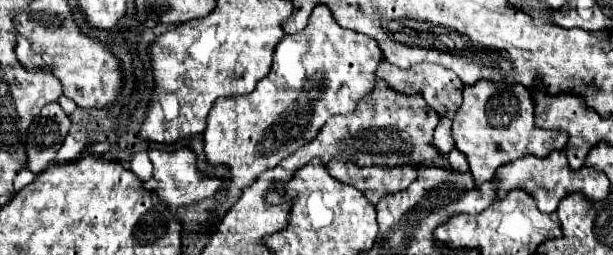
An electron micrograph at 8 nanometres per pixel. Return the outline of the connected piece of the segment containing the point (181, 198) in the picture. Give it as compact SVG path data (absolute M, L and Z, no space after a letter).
M181 146L175 152L149 150L149 158L153 162L153 178L159 182L159 188L163 188L163 194L161 194L161 190L157 190L159 200L167 206L177 208L177 206L187 206L193 202L203 202L207 198L213 198L223 184L221 178L207 176L197 168L197 154L187 146Z

